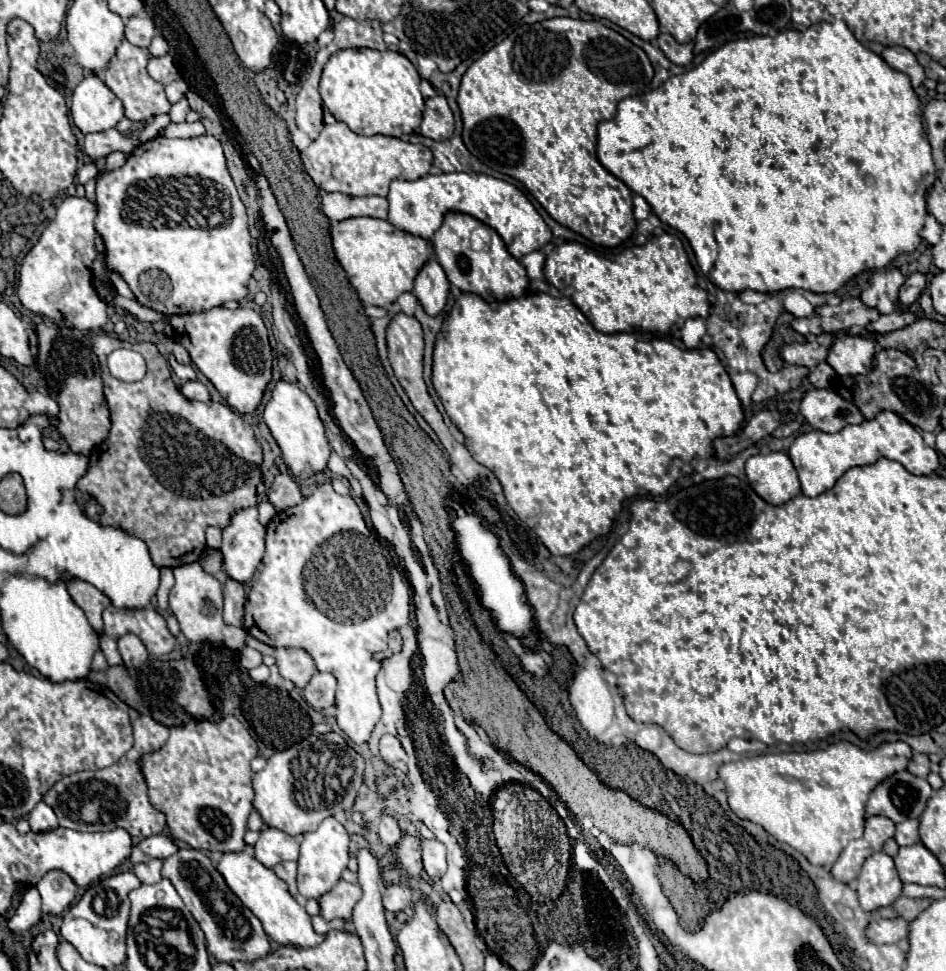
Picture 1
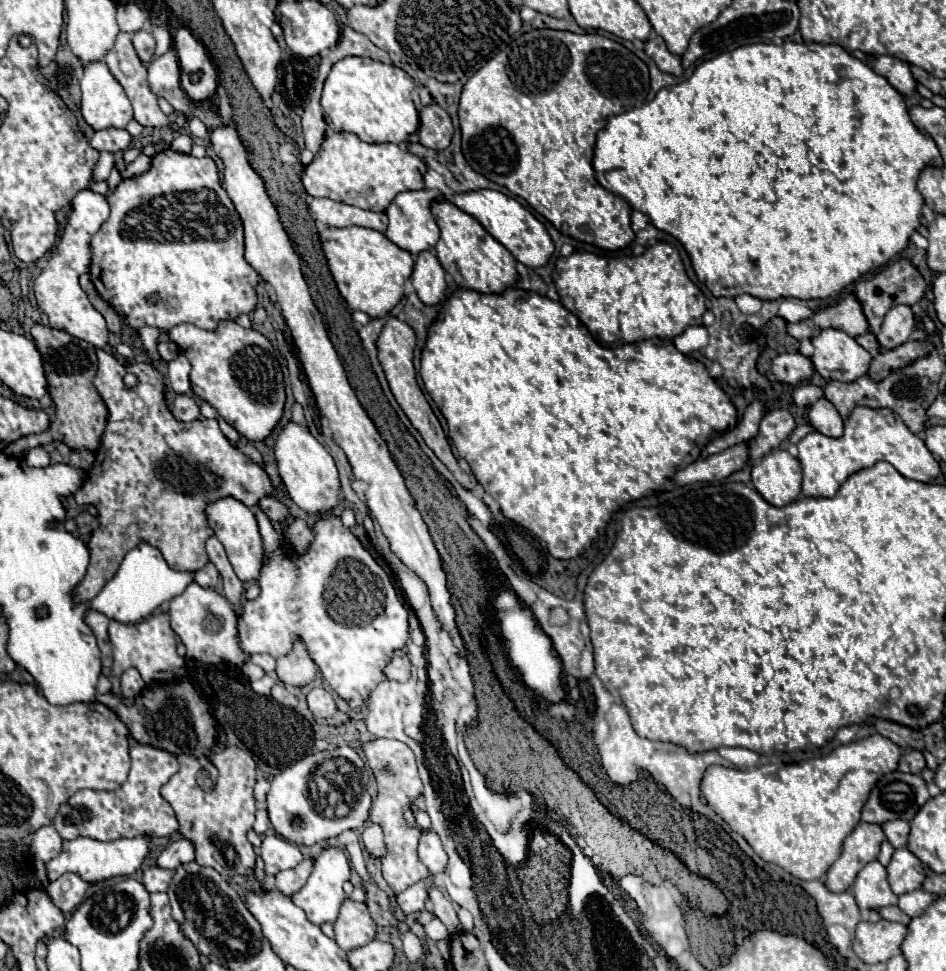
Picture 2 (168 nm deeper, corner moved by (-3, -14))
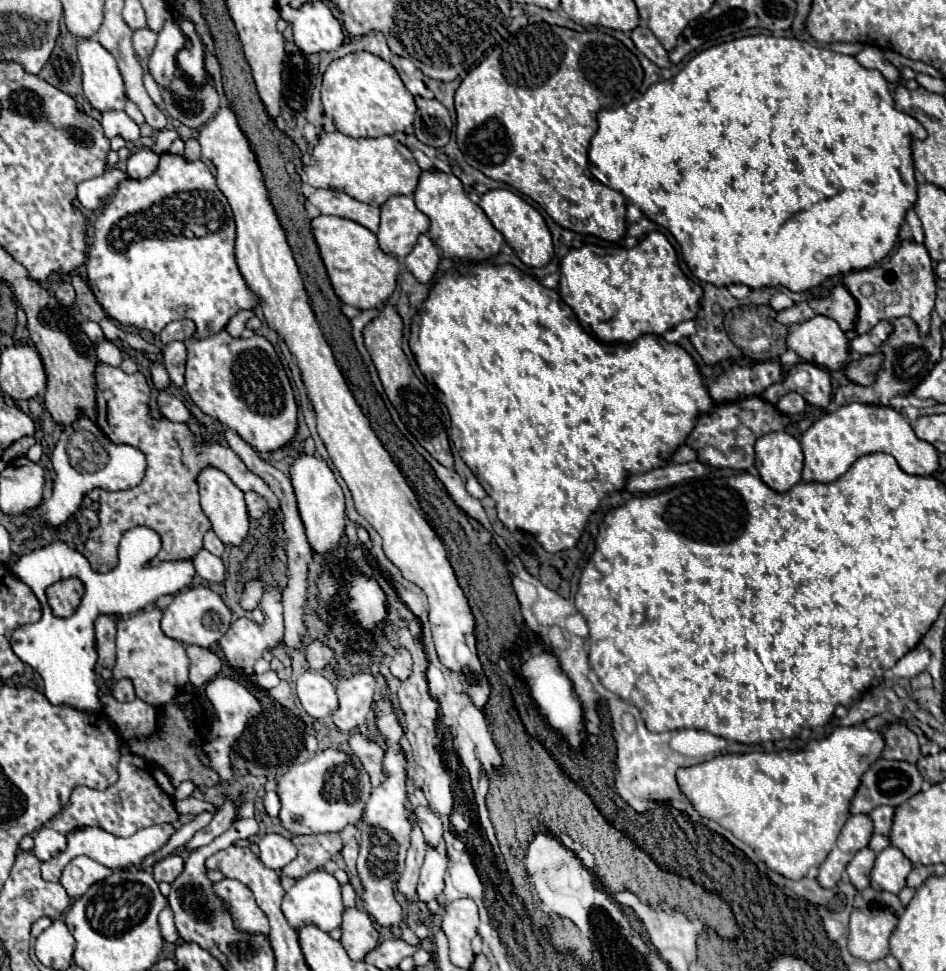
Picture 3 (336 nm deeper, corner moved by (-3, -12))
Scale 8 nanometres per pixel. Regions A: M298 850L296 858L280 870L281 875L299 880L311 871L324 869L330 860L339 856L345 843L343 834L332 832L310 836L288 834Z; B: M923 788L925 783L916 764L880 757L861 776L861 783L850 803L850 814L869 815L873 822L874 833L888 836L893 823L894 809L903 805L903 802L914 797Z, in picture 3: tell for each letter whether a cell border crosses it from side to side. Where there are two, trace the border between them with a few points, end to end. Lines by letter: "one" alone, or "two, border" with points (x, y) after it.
A: one
B: two, border (893, 809), (890, 805), (877, 805), (867, 814)

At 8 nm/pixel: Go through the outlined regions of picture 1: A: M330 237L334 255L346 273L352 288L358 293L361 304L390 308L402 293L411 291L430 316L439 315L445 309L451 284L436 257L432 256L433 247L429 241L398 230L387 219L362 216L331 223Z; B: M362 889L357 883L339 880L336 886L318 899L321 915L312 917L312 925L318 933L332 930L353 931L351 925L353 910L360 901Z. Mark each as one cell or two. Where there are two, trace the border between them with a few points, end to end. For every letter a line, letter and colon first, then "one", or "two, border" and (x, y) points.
A: two, border (431, 255), (417, 272), (411, 290)
B: two, border (320, 915), (329, 920), (340, 918), (350, 921)

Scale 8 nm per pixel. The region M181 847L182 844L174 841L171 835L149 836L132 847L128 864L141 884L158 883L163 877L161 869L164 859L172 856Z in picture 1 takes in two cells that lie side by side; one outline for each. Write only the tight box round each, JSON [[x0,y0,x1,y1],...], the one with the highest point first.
[[128,834,182,866],[131,859,163,884]]

